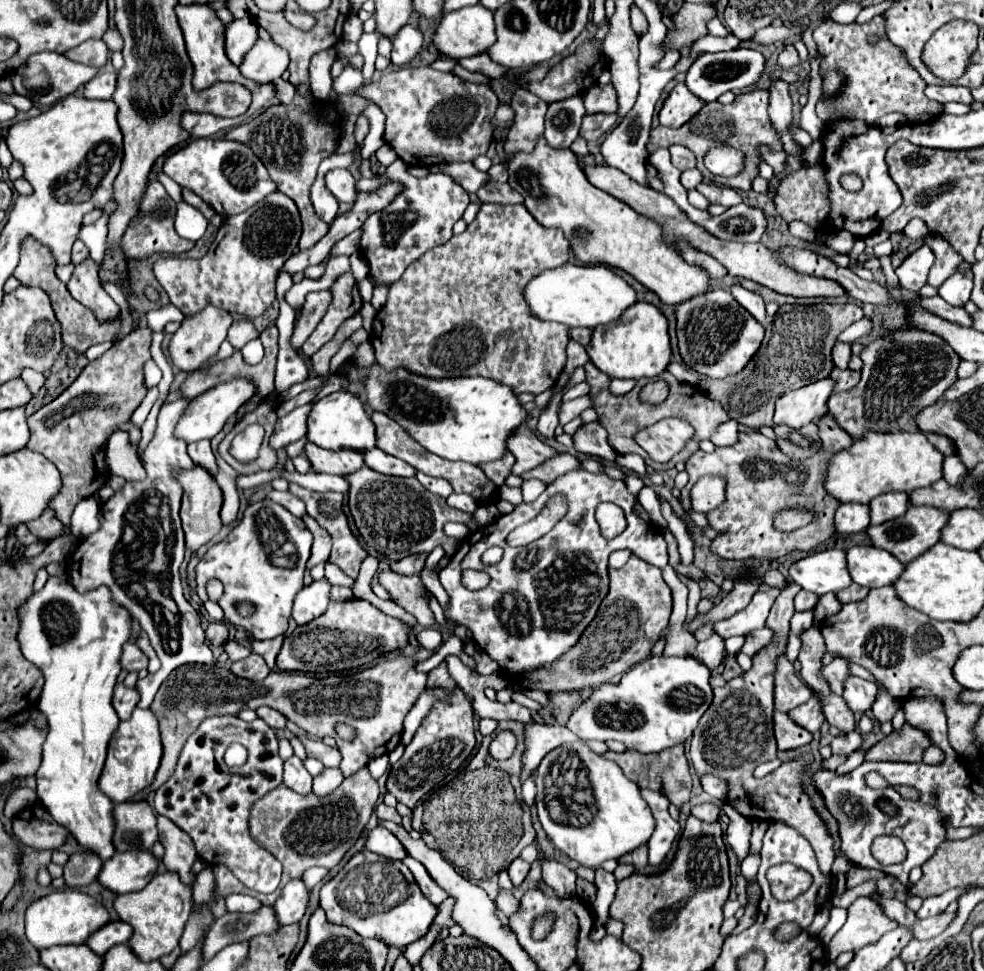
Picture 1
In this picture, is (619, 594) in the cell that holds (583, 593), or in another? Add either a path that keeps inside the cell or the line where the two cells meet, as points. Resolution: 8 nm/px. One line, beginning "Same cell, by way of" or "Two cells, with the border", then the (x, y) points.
Two cells, with the border (573, 647), (585, 632), (588, 624), (595, 618), (602, 600), (609, 592), (609, 569)

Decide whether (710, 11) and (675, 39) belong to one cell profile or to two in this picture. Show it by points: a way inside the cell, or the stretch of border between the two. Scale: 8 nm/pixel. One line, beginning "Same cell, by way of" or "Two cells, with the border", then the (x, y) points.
Same cell, by way of (695, 24)

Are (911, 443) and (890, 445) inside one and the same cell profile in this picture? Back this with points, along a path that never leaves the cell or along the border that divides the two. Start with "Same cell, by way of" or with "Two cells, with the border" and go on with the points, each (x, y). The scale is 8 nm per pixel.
Same cell, by way of (902, 448)

